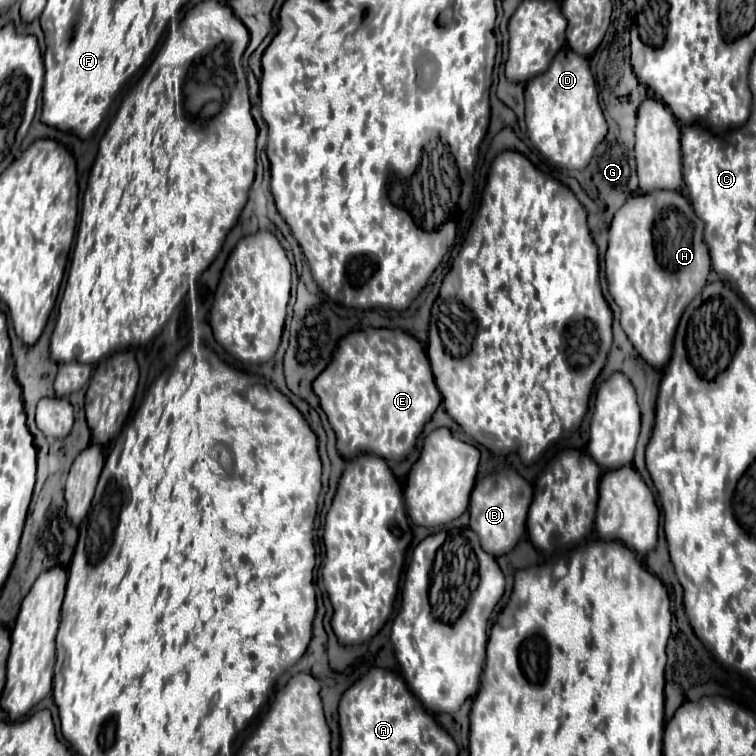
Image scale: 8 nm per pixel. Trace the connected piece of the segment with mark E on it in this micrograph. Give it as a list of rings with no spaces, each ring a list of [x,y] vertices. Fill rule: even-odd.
[[[360,330],[340,340],[332,362],[314,380],[320,408],[336,432],[342,458],[374,454],[382,460],[406,460],[442,402],[422,344],[402,330]]]

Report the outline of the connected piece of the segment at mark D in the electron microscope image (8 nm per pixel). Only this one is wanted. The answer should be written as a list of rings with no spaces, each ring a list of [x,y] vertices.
[[[564,48],[544,74],[526,84],[526,124],[532,144],[550,162],[568,170],[584,170],[590,164],[608,128],[586,58]]]

